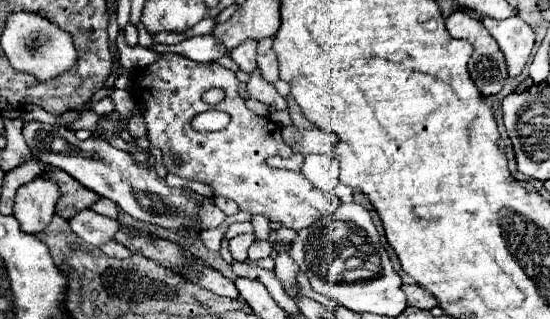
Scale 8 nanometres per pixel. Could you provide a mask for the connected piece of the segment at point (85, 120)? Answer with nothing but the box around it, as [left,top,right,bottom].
[69,110,99,132]

